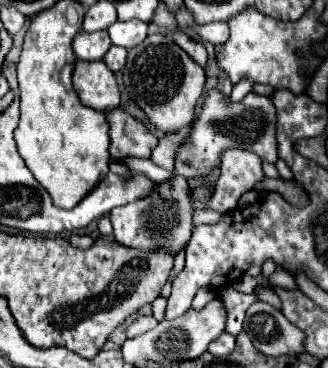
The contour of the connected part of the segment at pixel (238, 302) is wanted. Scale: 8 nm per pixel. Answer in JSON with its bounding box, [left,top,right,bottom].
[220,288,256,334]

